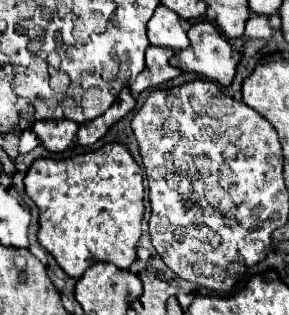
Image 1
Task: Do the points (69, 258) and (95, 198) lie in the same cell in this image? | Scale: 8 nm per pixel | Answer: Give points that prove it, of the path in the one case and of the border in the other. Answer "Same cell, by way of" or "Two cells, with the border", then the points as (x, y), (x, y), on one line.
Same cell, by way of (70, 230)

